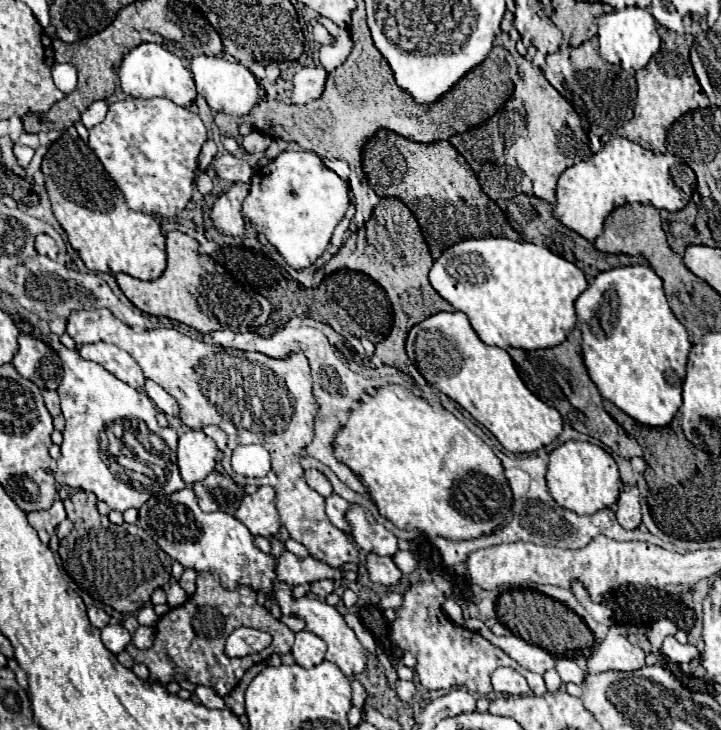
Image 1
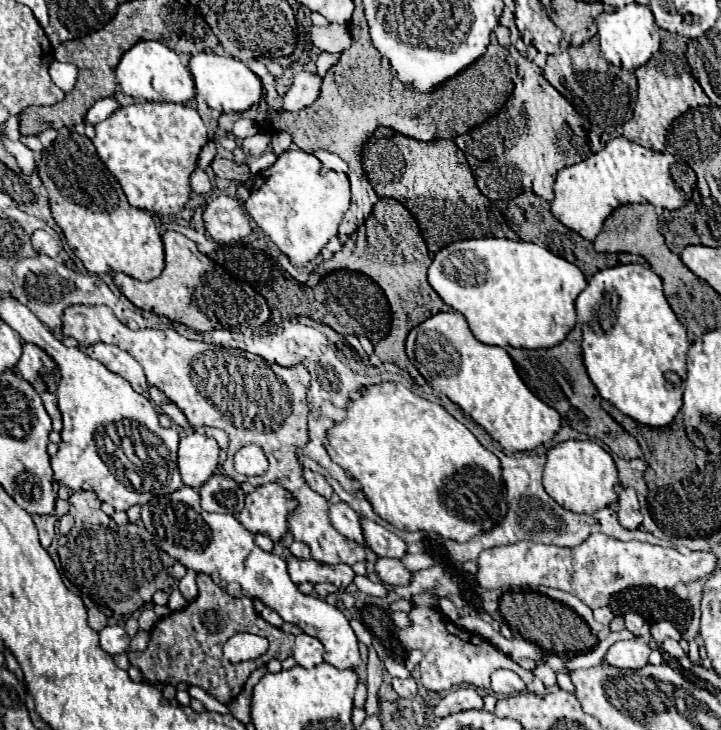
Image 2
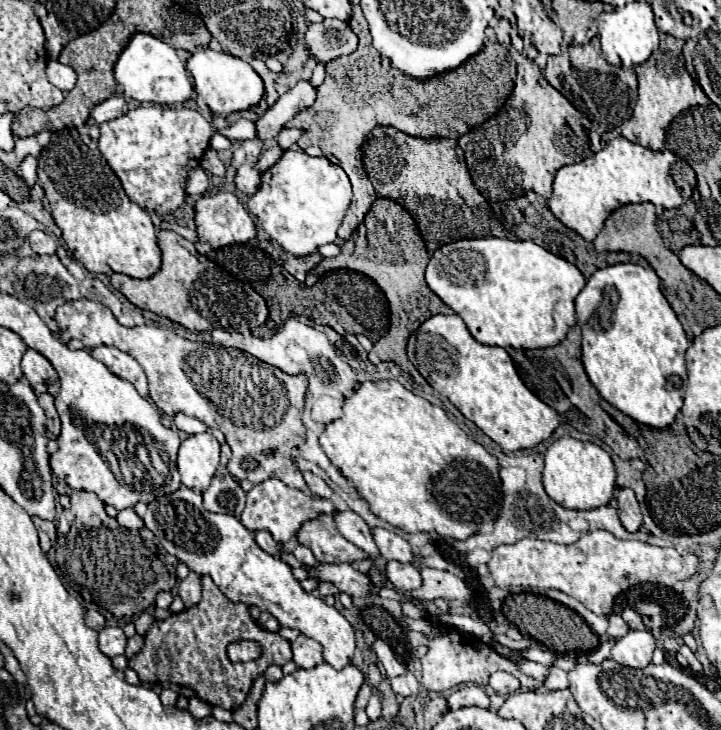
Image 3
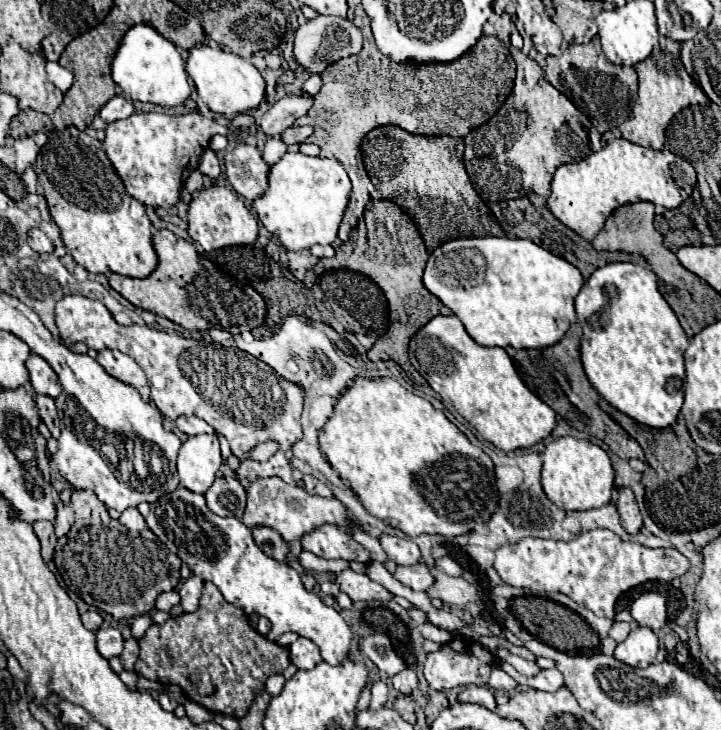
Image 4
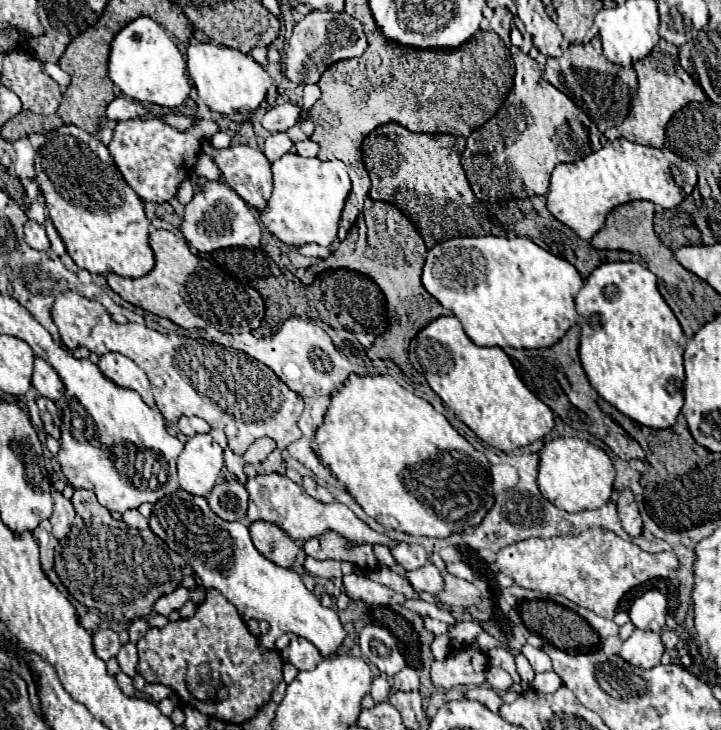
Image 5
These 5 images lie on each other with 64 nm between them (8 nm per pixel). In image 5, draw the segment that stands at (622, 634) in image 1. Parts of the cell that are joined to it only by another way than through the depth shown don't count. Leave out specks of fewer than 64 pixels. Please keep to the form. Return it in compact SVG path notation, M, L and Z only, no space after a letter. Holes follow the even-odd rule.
M636 628L632 636L622 644L618 656L624 658L632 666L652 668L660 664L662 652L664 652L664 644L660 640L660 634L652 630Z

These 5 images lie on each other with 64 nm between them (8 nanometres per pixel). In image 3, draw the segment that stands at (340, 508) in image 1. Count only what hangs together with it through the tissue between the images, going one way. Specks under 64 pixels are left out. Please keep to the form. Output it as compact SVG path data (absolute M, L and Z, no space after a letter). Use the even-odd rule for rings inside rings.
M338 510L334 512L334 522L336 522L336 528L340 530L340 534L350 540L352 544L360 546L364 552L370 554L370 558L376 558L380 552L372 540L372 532L370 532L370 526L352 510Z

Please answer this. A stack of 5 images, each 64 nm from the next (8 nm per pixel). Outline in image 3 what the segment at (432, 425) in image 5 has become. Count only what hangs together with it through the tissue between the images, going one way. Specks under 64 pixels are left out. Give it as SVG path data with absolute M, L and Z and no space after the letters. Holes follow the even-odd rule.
M396 380L364 382L352 398L346 398L344 418L326 426L320 444L330 462L354 482L356 490L370 504L370 510L404 532L436 532L446 538L466 540L482 524L494 522L500 514L502 482L498 476L498 460L450 420L440 406L412 394Z

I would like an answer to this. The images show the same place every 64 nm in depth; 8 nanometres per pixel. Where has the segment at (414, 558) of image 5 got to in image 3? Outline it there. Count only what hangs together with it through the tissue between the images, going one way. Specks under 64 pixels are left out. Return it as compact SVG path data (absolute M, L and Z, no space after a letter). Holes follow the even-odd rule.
M372 528L372 538L380 550L380 556L384 560L398 560L398 562L414 562L414 552L410 548L410 544L384 528Z

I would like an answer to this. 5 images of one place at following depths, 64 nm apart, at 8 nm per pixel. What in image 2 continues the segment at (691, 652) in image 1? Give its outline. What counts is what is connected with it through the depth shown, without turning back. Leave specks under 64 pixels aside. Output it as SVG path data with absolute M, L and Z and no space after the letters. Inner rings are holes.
M666 638L666 640L664 640L664 644L662 644L662 650L664 650L664 652L668 652L672 658L678 658L678 660L686 656L686 652L680 648L678 640L672 640L672 638Z

